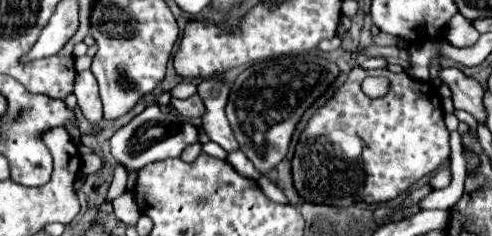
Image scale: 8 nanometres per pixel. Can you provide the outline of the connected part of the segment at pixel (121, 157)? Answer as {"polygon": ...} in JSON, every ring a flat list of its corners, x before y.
{"polygon":[[156,103,146,107,128,125,118,129,114,133,114,137,110,139,112,155,126,169,142,169,144,165,152,163,152,161,160,161,160,159,168,159,168,157,178,157,188,145,194,145,194,143,200,143,198,127,192,121,186,121,180,115,162,113]]}

